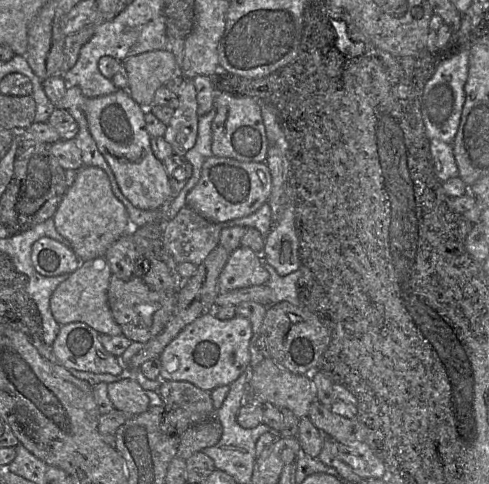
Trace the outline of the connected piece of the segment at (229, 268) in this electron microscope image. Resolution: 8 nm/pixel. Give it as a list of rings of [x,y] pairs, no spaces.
[[[238,247],[234,250],[220,273],[218,287],[220,293],[267,284],[269,273],[260,257],[252,249]]]

